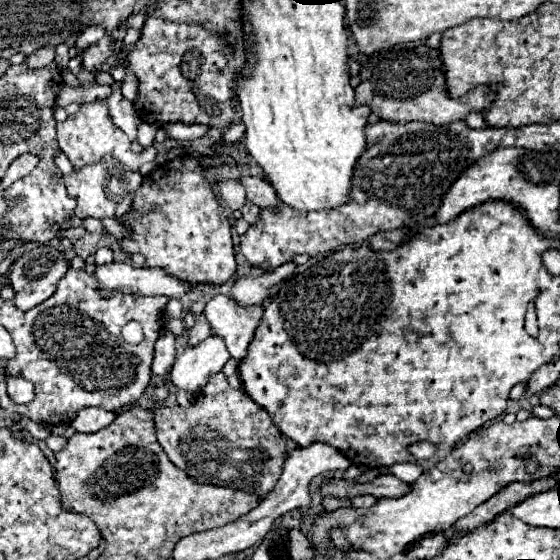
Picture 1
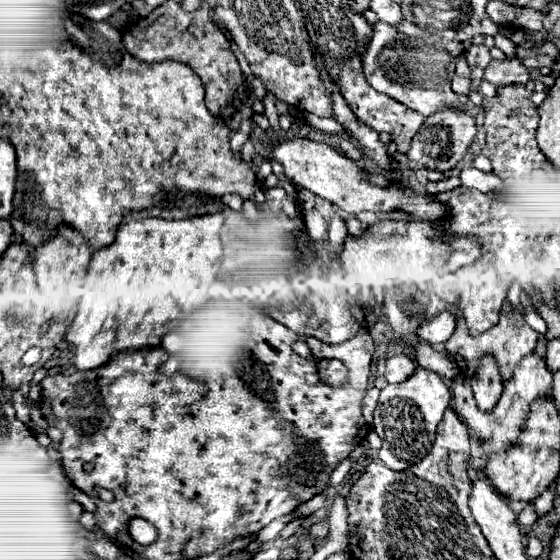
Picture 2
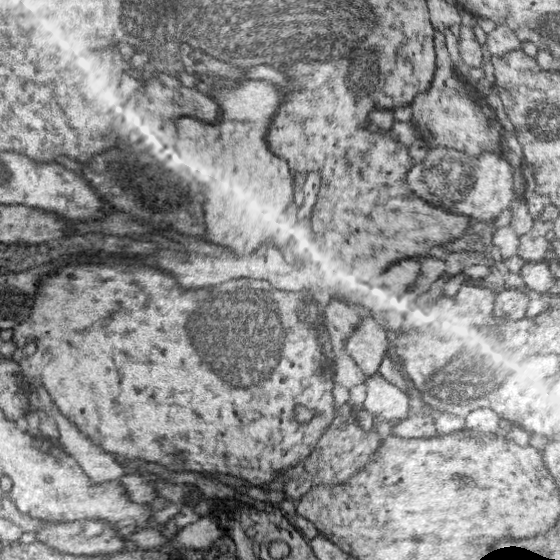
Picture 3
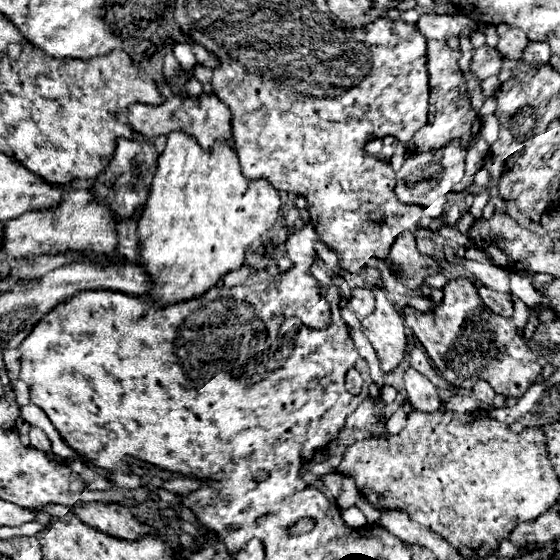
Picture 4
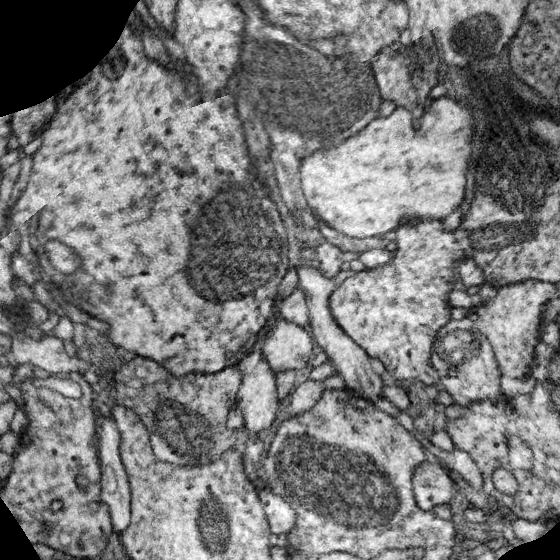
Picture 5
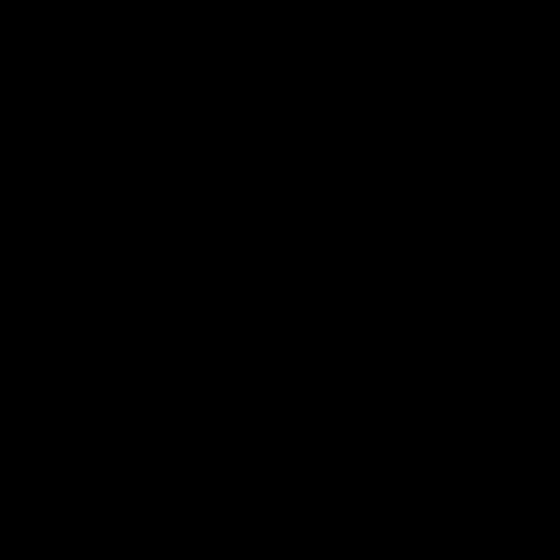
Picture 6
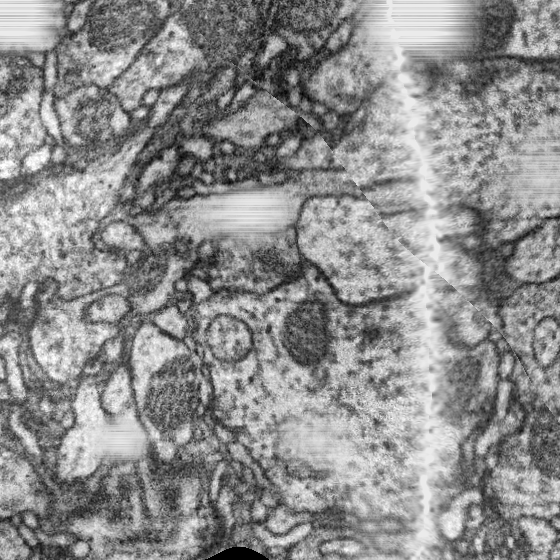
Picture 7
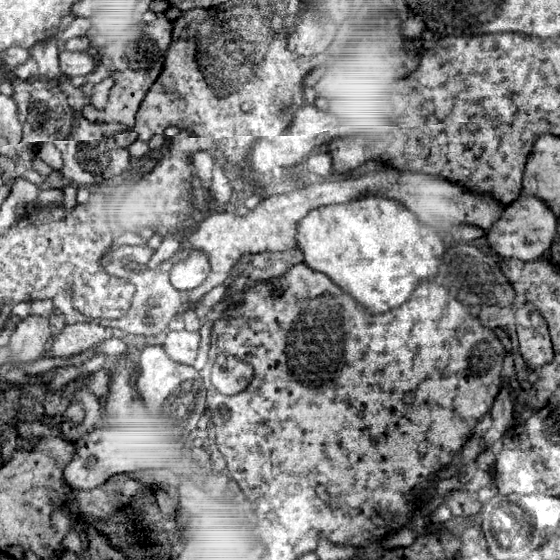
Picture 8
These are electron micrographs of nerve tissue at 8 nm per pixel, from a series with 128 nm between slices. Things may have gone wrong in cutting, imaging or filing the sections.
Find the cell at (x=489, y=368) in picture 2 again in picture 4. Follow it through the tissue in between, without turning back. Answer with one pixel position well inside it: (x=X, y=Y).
(x=422, y=395)

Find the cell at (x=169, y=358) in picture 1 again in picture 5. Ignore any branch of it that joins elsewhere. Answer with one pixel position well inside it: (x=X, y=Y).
(x=305, y=396)

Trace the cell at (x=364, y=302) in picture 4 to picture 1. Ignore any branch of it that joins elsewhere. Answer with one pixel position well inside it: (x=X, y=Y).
(x=252, y=290)

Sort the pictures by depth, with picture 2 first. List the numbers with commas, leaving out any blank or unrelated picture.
2, 7, 8, 4, 3, 5, 1

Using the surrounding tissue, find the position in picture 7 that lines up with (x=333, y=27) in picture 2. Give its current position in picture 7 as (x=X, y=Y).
(x=229, y=1)

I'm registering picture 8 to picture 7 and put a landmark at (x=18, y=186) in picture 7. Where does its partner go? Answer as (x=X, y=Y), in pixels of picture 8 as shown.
(x=22, y=210)

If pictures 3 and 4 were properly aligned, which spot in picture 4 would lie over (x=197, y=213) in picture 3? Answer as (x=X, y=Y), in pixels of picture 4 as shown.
(x=153, y=220)

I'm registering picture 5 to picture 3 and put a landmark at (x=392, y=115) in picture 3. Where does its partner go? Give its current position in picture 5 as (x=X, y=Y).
(x=475, y=281)

